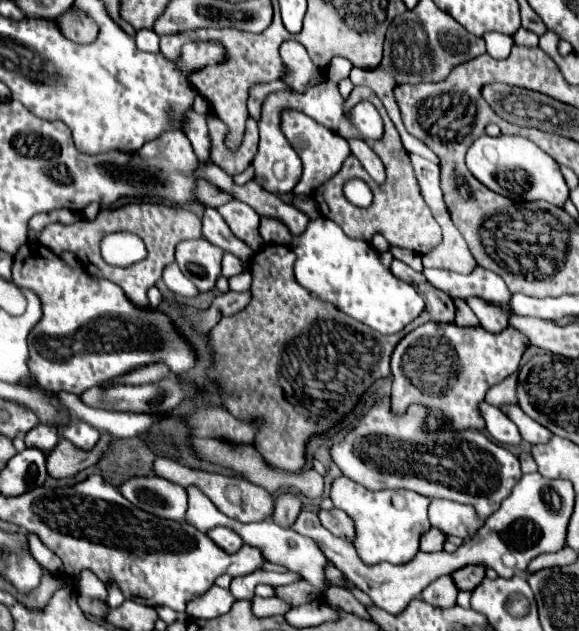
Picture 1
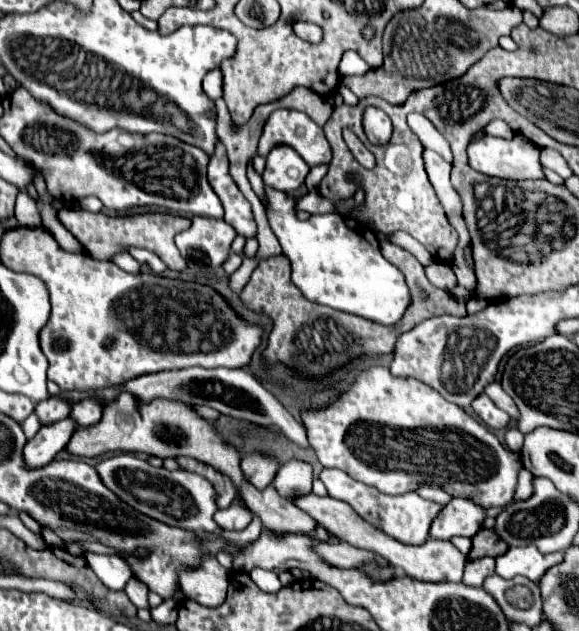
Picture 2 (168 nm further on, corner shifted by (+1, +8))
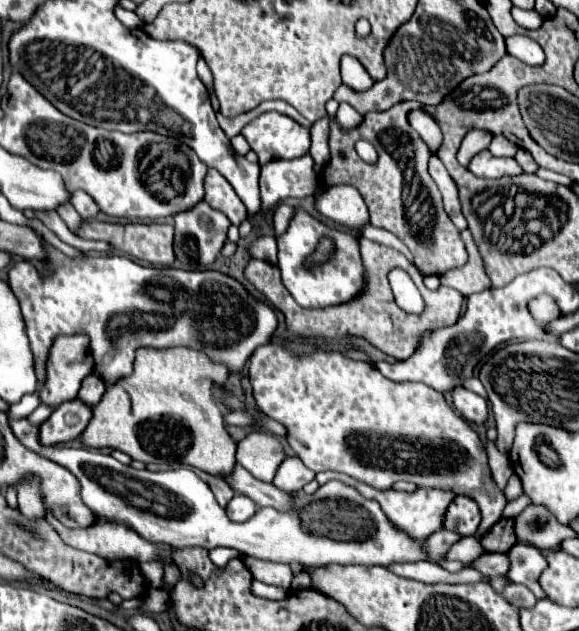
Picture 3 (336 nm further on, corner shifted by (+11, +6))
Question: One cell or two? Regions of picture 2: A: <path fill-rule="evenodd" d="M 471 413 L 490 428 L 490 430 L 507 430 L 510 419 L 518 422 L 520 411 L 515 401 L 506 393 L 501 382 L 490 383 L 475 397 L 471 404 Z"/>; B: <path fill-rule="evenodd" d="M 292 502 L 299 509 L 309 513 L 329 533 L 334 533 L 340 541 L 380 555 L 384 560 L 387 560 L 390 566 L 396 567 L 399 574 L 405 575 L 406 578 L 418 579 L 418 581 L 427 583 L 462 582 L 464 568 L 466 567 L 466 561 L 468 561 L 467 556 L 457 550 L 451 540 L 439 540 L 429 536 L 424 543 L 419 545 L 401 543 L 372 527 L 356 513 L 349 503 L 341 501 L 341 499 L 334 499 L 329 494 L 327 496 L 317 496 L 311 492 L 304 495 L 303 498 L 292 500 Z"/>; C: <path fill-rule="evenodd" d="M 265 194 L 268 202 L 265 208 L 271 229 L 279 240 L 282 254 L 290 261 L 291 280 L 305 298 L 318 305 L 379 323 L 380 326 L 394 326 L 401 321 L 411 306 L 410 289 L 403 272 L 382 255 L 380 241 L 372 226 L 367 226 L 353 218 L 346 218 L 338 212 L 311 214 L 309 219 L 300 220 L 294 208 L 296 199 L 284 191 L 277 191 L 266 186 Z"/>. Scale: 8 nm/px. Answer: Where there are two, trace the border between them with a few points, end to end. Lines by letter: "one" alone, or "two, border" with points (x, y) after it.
A: two, border (484, 391), (496, 405), (510, 418)
B: one
C: one

